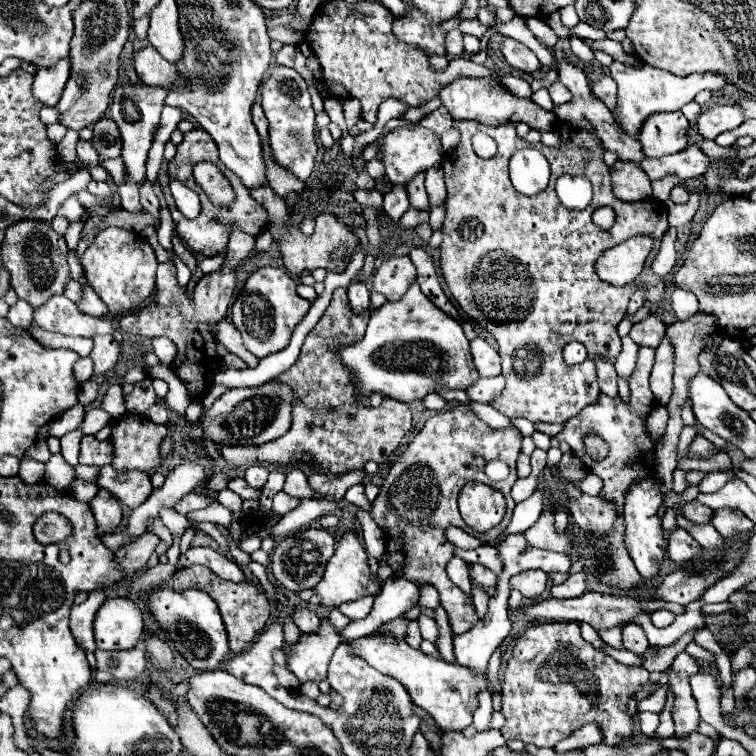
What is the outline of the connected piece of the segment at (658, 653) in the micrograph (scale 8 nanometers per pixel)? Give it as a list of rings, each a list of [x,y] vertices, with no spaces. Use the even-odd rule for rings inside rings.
[[[698,629],[688,630],[684,636],[680,636],[674,644],[664,646],[664,648],[648,648],[642,654],[642,668],[646,668],[648,672],[664,672],[666,664],[672,664],[672,660],[676,658],[676,654],[684,652],[686,644],[694,640],[694,635]]]

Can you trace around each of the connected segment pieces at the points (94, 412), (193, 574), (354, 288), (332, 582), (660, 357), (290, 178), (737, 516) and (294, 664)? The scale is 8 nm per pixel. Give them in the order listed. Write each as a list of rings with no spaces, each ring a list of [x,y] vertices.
[[[88,408],[88,416],[80,424],[80,430],[82,430],[82,434],[96,434],[106,424],[110,424],[110,414],[108,412],[104,412],[102,408]]]
[[[188,566],[188,568],[180,568],[172,574],[170,584],[174,590],[186,590],[186,588],[196,588],[196,590],[206,590],[214,602],[220,608],[224,626],[226,626],[226,634],[228,634],[228,646],[234,654],[248,650],[254,640],[258,638],[258,634],[262,632],[262,628],[266,626],[268,618],[270,618],[270,604],[268,598],[262,590],[251,581],[243,582],[227,582],[222,580],[220,576],[216,576],[208,566]]]
[[[366,284],[348,286],[348,298],[350,298],[350,308],[354,312],[364,312],[370,308],[370,292]]]
[[[352,532],[344,534],[336,546],[334,556],[330,558],[324,578],[318,582],[318,586],[314,588],[318,590],[318,594],[322,596],[322,606],[326,608],[338,608],[342,602],[350,602],[350,600],[358,600],[364,596],[376,596],[382,590],[382,582],[378,580],[378,576],[374,576],[368,568],[368,556],[366,550],[360,542],[360,538]]]
[[[664,338],[662,344],[656,348],[656,362],[650,374],[650,388],[658,404],[670,402],[670,396],[672,396],[672,370],[674,370],[672,356],[674,356],[674,350],[668,338]]]
[[[262,140],[262,152],[264,152],[264,162],[266,162],[266,180],[268,180],[268,186],[278,196],[284,198],[290,192],[296,192],[298,190],[298,182],[300,182],[300,192],[306,188],[304,180],[300,180],[298,176],[294,176],[290,170],[282,168],[280,164],[276,164],[276,160],[272,158],[268,140]]]
[[[722,508],[722,510],[714,512],[714,518],[710,522],[724,538],[732,538],[732,536],[740,536],[740,534],[744,536],[754,528],[754,524],[742,512],[730,510],[730,508]]]
[[[322,618],[318,632],[302,634],[296,644],[282,646],[286,654],[286,668],[298,680],[320,682],[326,678],[326,668],[340,642],[340,632],[328,622],[328,618]]]

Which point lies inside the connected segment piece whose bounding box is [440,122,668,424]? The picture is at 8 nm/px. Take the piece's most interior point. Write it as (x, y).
(522, 266)

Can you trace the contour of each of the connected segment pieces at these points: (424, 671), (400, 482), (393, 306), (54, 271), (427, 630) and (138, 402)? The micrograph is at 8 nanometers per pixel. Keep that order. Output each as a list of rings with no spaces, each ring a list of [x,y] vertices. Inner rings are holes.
[[[370,634],[364,638],[348,640],[350,652],[358,654],[364,662],[368,662],[372,668],[380,670],[382,674],[388,674],[402,682],[412,696],[412,702],[420,708],[424,708],[440,728],[444,730],[464,730],[472,724],[474,710],[478,708],[478,692],[482,688],[488,688],[488,676],[486,672],[474,674],[474,670],[466,670],[466,666],[448,664],[440,658],[428,656],[420,650],[414,650],[406,644],[406,640],[394,638],[394,634]]]
[[[456,406],[444,412],[434,414],[426,420],[424,428],[414,436],[404,454],[392,466],[386,476],[376,502],[372,504],[372,518],[378,526],[386,528],[388,542],[388,564],[392,566],[396,576],[402,576],[414,584],[432,584],[440,596],[440,602],[450,616],[450,626],[454,634],[464,634],[474,624],[478,624],[478,616],[472,600],[450,582],[446,576],[446,564],[454,556],[454,546],[446,540],[444,528],[458,526],[464,532],[474,536],[474,530],[464,524],[458,512],[458,494],[466,482],[478,480],[490,484],[500,490],[506,498],[506,520],[500,522],[500,530],[494,534],[486,532],[486,542],[494,542],[510,524],[514,512],[514,500],[510,496],[510,488],[516,482],[516,458],[520,454],[522,434],[514,428],[494,430],[486,426],[476,414],[472,414],[466,406]],[[490,460],[502,460],[510,466],[510,476],[506,482],[490,482],[484,474],[484,466]]]
[[[414,282],[414,286],[408,288],[402,300],[398,302],[386,302],[382,308],[376,308],[370,312],[370,320],[365,332],[364,340],[348,346],[340,352],[344,364],[352,370],[352,374],[360,380],[356,382],[356,392],[368,396],[372,392],[380,392],[384,396],[390,396],[398,402],[412,402],[422,400],[426,394],[438,390],[438,388],[460,388],[466,390],[478,380],[478,372],[474,370],[472,356],[470,356],[470,342],[464,336],[462,326],[450,318],[446,312],[438,310],[420,290],[420,286]]]
[[[22,220],[12,224],[6,230],[6,238],[2,242],[2,260],[4,266],[10,270],[12,288],[18,294],[20,300],[26,300],[34,310],[36,306],[46,304],[54,294],[62,294],[68,280],[70,270],[66,264],[68,246],[64,242],[64,236],[56,234],[50,224],[34,222],[34,220]]]
[[[420,614],[416,622],[418,622],[418,626],[420,626],[422,637],[435,643],[437,640],[438,629],[434,618],[430,618],[430,616],[426,616],[426,614]]]
[[[146,378],[142,382],[136,382],[132,394],[124,396],[124,404],[128,412],[144,414],[152,404],[156,404],[156,392],[152,388],[152,380]]]

